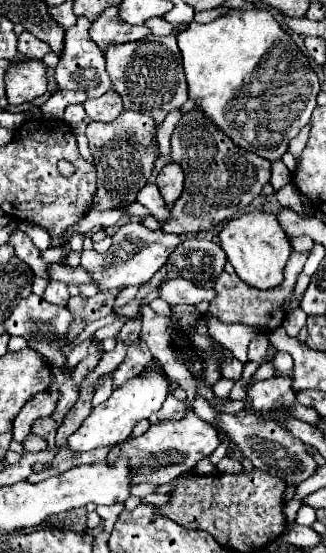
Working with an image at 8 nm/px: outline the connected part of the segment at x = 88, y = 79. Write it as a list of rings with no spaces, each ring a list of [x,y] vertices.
[[[79,16],[77,24],[71,26],[65,32],[65,48],[59,54],[59,64],[55,68],[55,76],[53,78],[55,78],[59,90],[83,90],[89,98],[99,98],[107,90],[111,90],[111,80],[107,76],[107,70],[105,70],[103,52],[89,38],[89,28],[91,28],[91,20]]]

